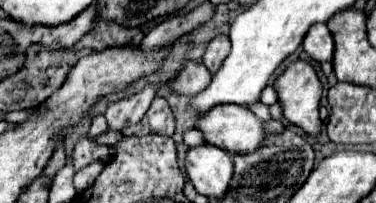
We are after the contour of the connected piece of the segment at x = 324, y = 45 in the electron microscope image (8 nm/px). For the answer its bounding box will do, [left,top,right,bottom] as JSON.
[304,25,334,61]

